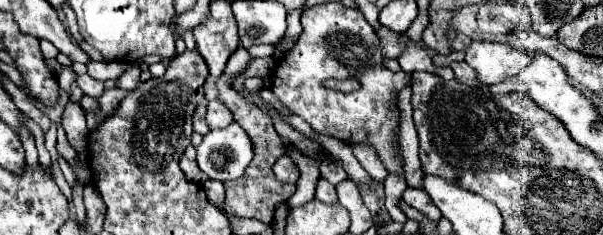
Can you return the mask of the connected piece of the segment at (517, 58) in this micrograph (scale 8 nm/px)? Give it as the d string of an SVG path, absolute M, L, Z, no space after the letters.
M471 42L465 62L477 72L479 80L489 86L521 74L521 70L531 62L531 56L523 50L511 48L509 44Z

